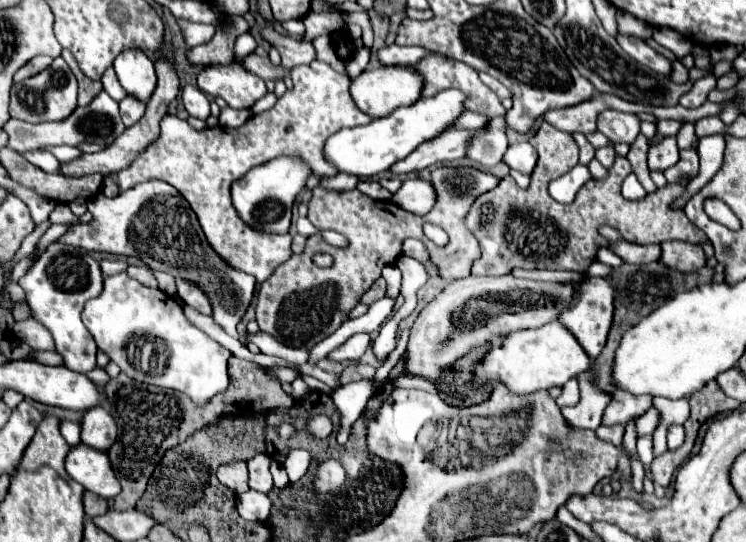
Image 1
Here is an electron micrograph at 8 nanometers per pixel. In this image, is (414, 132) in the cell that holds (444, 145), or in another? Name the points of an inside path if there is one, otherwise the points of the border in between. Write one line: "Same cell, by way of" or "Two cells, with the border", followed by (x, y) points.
Two cells, with the border (390, 173), (393, 164), (411, 155), (422, 143), (436, 139), (436, 137), (454, 127)

